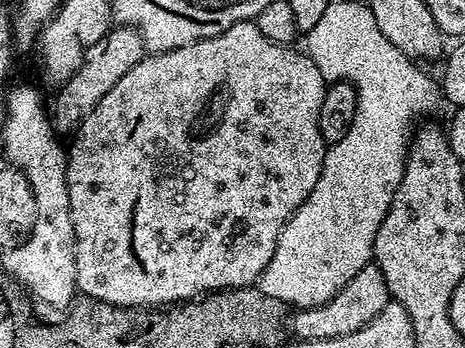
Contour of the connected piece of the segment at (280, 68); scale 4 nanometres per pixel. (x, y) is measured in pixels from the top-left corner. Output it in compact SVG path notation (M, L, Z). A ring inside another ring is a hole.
M240 21L227 31L223 31L218 37L204 37L201 41L191 43L187 47L172 49L166 53L149 53L133 67L119 81L107 95L103 96L86 118L82 119L75 132L72 134L73 142L67 145L67 156L65 159L65 182L67 183L67 199L69 200L69 218L73 224L73 250L75 251L75 271L77 272L77 288L85 297L93 297L96 301L106 301L112 305L122 305L134 311L142 307L168 307L182 301L200 299L206 293L216 293L219 289L243 289L252 286L261 276L261 272L271 261L271 255L275 255L275 247L279 243L279 235L283 227L293 218L300 205L311 195L315 183L319 183L319 175L323 171L327 146L323 135L319 131L319 107L323 107L323 95L327 88L327 79L315 67L315 63L304 52L296 53L289 45L277 45L253 21Z

